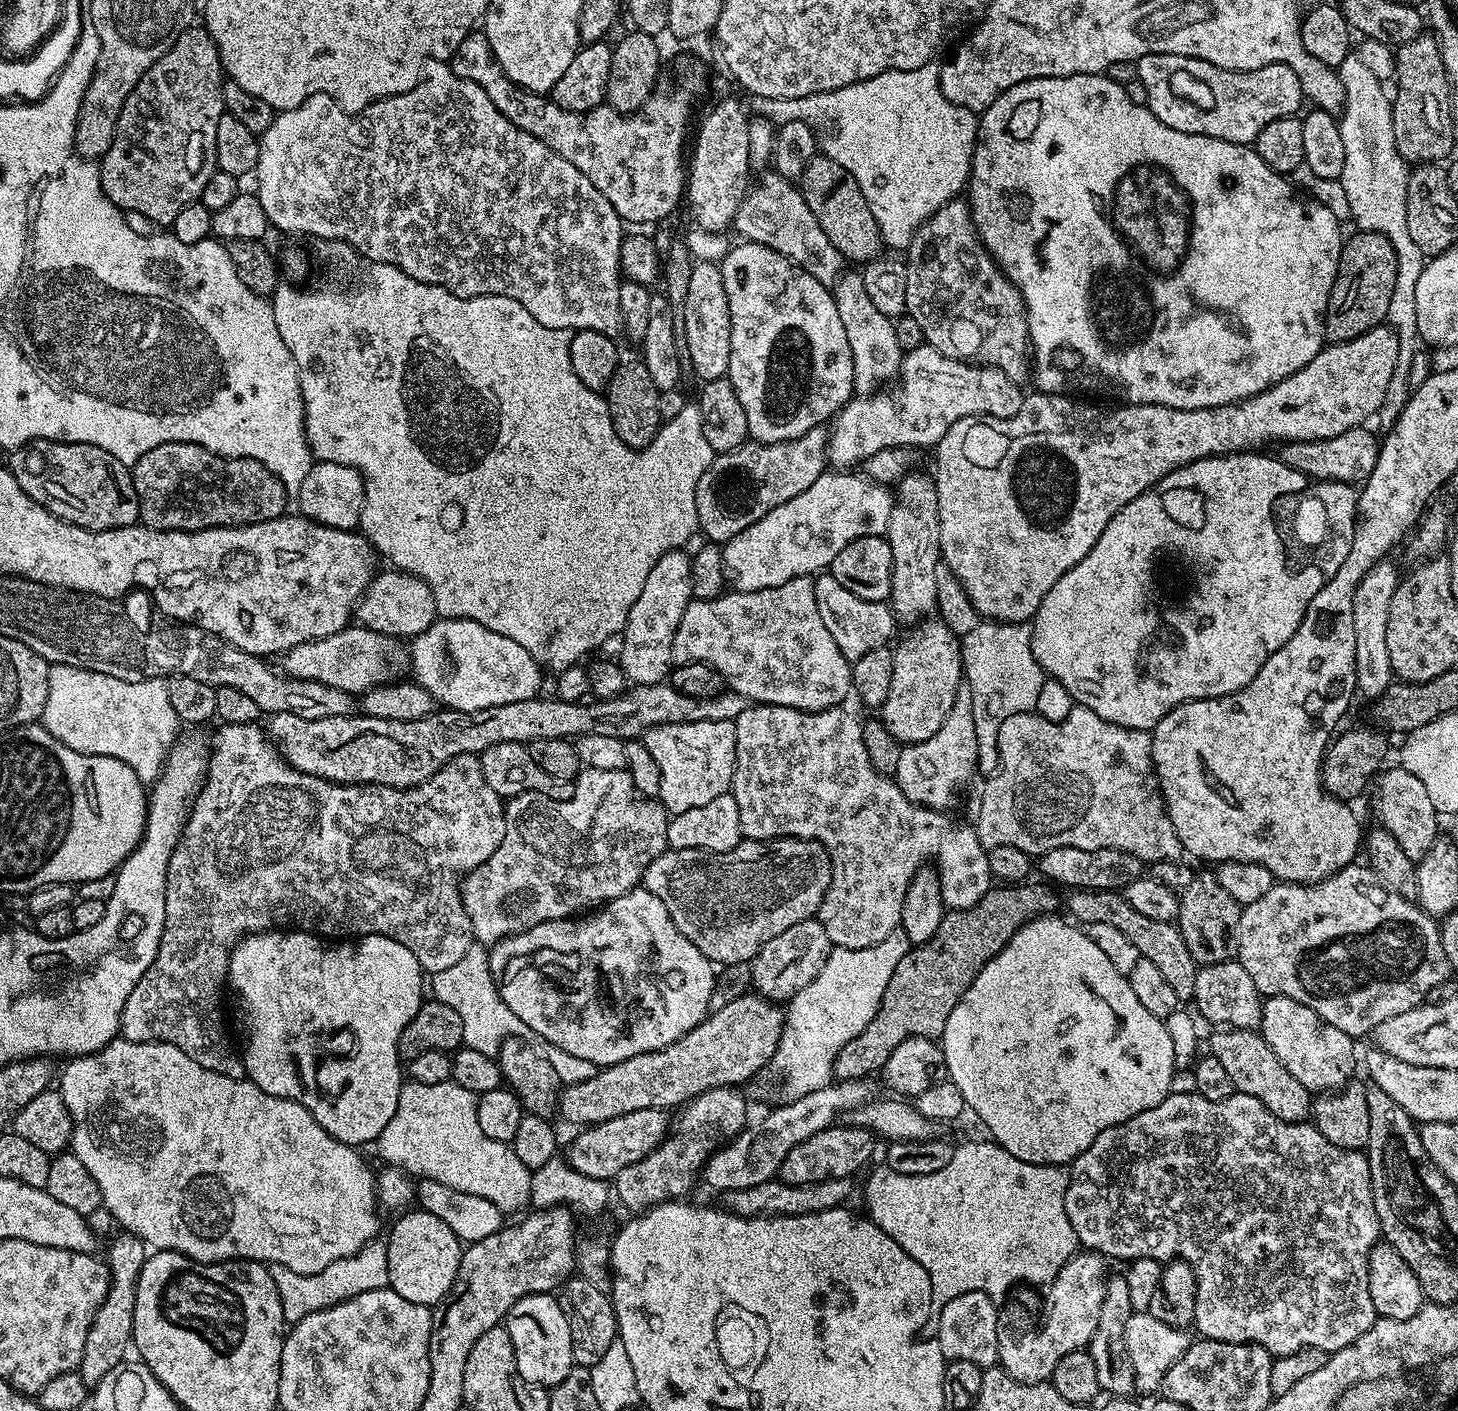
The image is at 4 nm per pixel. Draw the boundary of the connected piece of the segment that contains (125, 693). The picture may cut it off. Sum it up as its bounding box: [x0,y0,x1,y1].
[42,664,181,786]

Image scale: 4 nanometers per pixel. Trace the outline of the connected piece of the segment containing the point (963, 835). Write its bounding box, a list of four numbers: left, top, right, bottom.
[730,703,993,950]

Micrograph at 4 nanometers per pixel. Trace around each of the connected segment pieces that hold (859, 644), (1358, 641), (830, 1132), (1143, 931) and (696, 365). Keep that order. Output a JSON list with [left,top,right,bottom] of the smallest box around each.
[[814,574,898,662],[1354,558,1401,698],[778,1122,877,1184],[1067,888,1200,1001],[682,263,730,381]]

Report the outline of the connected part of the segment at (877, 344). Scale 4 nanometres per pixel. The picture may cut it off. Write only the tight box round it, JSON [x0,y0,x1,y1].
[834,271,902,394]

